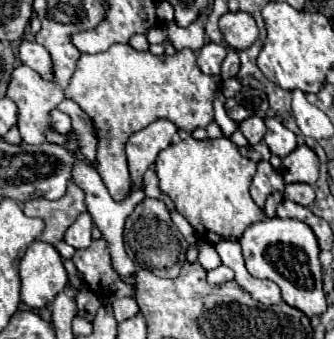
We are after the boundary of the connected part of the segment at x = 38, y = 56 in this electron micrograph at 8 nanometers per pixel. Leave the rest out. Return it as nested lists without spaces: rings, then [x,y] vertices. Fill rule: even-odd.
[[[22,41],[20,43],[20,61],[34,71],[38,71],[42,77],[50,79],[50,53],[36,41]]]

